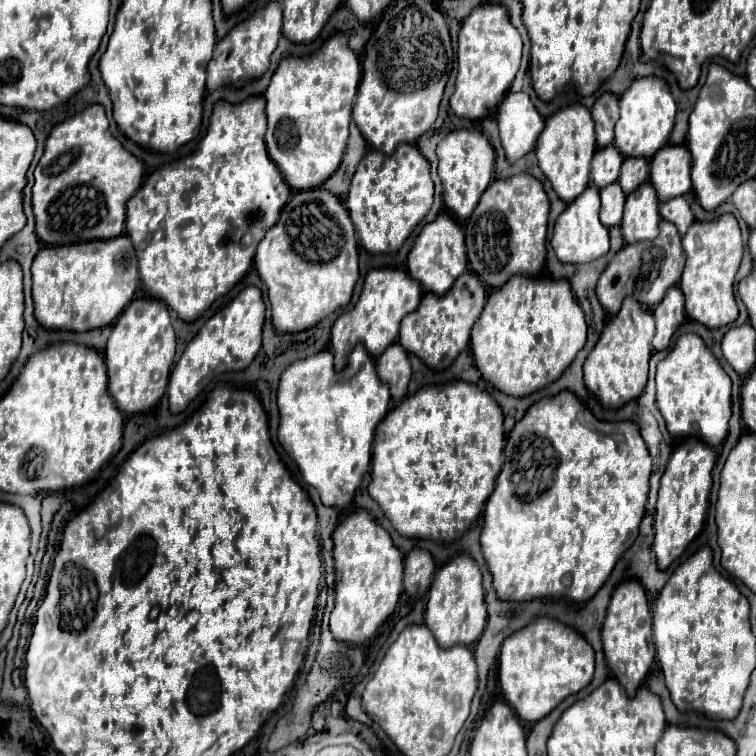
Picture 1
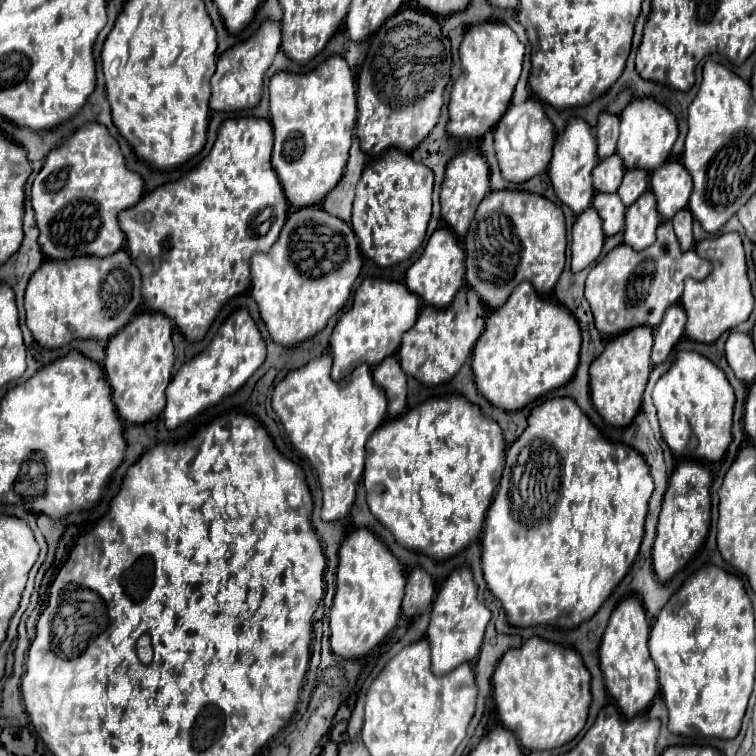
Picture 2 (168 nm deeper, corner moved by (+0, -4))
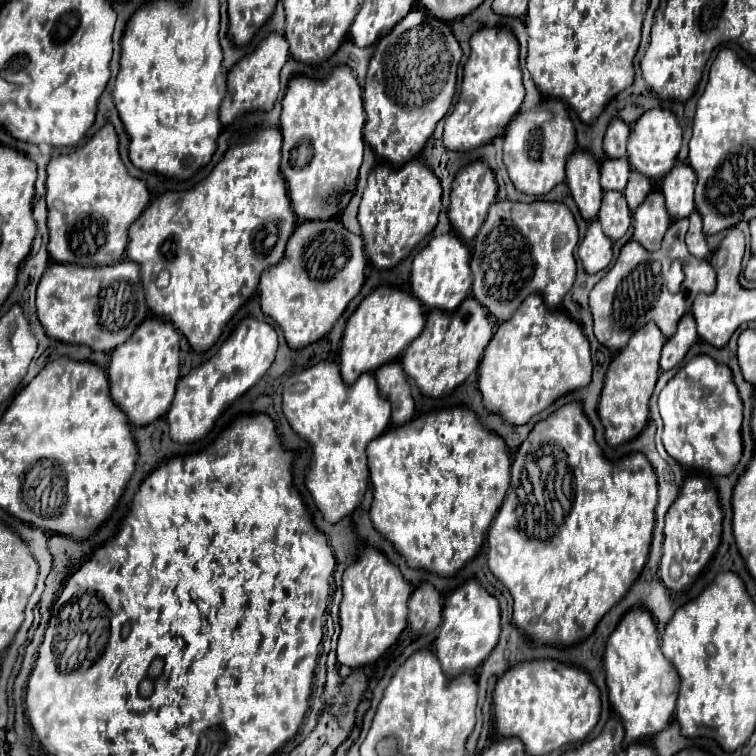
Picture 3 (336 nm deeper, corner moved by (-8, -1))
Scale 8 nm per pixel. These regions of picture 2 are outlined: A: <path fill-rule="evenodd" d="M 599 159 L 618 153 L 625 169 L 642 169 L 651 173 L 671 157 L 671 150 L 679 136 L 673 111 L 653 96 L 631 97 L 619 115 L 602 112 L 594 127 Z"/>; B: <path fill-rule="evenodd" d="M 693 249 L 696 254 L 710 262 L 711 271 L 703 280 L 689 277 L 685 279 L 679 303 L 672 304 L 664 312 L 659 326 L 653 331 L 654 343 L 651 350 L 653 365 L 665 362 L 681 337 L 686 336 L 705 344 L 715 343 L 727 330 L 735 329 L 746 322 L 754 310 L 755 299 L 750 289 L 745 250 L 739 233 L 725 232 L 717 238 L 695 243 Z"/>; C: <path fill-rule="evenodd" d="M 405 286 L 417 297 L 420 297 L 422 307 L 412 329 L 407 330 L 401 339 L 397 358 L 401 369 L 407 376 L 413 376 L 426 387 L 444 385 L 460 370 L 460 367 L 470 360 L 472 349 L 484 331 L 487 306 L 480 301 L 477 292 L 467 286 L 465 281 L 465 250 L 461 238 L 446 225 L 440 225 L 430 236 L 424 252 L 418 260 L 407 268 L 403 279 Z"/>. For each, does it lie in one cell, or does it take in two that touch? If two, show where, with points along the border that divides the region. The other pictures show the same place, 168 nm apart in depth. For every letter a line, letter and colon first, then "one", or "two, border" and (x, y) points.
A: two, border (619, 115), (618, 134), (616, 152)
B: two, border (679, 302), (686, 314), (685, 335)
C: two, border (466, 284), (454, 295), (451, 302), (442, 308), (437, 308), (431, 304), (422, 305)

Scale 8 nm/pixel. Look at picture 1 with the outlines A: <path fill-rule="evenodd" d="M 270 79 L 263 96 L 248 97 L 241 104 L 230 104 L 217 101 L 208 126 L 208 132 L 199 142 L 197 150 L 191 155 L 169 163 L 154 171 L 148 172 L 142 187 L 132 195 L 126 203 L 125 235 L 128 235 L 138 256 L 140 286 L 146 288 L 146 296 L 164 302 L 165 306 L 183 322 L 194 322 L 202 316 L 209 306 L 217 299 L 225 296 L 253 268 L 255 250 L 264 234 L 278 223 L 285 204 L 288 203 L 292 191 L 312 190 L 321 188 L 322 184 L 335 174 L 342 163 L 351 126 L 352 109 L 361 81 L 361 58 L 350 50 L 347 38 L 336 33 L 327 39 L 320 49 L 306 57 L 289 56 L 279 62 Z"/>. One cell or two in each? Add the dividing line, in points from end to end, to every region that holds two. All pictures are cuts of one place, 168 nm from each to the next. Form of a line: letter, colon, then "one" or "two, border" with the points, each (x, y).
A: two, border (263, 96), (266, 151), (292, 190)

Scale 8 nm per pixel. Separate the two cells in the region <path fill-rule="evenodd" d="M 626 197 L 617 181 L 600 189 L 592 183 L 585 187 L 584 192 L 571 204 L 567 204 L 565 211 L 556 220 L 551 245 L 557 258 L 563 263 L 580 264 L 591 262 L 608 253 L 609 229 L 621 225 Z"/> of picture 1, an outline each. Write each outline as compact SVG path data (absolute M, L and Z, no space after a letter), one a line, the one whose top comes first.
M617 181L613 182L598 189L598 193L601 198L599 217L602 224L609 229L621 225L627 195L624 194L620 184Z
M589 184L584 192L578 195L576 200L567 204L554 226L554 235L551 238L551 245L557 258L563 263L580 264L588 263L597 258L603 257L610 249L609 228L602 224L599 217L601 210L601 198L596 186Z

